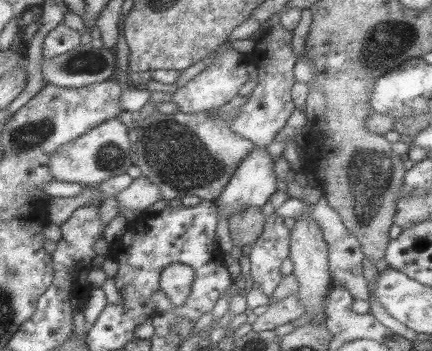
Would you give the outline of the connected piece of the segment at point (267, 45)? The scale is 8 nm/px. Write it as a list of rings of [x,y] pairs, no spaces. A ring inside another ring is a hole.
[[[281,24],[267,29],[257,40],[251,56],[258,68],[258,83],[253,88],[251,97],[240,106],[241,111],[237,117],[231,121],[230,130],[257,147],[266,148],[279,135],[296,107],[291,96],[291,88],[296,83],[294,68],[297,60],[293,52],[293,31],[289,32]]]

